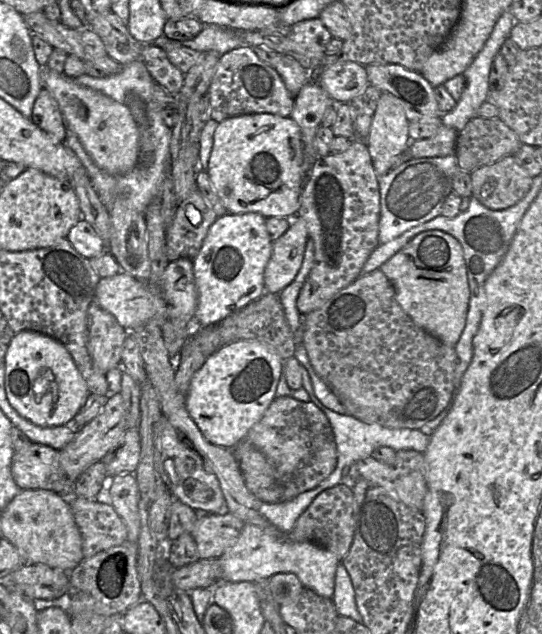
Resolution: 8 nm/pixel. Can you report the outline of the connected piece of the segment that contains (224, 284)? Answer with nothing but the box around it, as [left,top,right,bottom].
[193,213,273,327]

